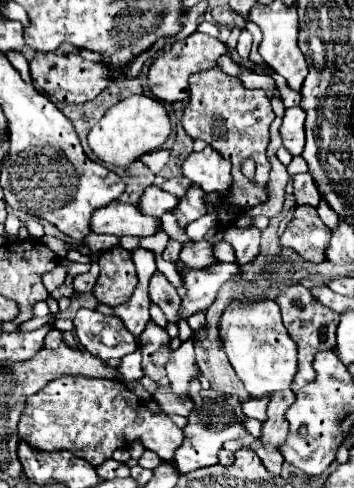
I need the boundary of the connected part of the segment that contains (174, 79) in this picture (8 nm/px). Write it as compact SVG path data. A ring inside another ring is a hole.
M194 32L184 40L174 42L162 56L158 56L152 62L152 72L148 72L148 88L152 90L154 98L164 100L164 102L176 102L176 100L186 100L190 94L188 88L188 78L194 72L202 72L202 70L210 70L216 66L216 60L226 54L228 48L226 44L222 44L218 38L212 38L208 34L202 32Z

